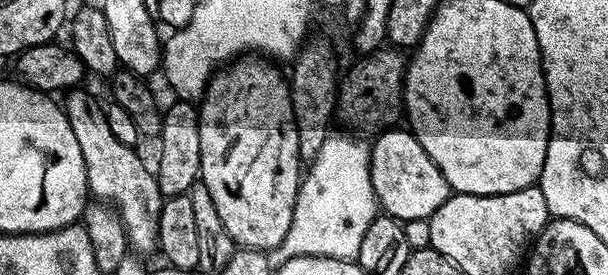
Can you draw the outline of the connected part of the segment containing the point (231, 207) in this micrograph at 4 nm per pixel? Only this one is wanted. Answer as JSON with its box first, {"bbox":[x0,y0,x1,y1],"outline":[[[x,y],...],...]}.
{"bbox":[198,55,302,251],"outline":[[[256,55],[233,60],[209,80],[198,105],[202,143],[199,180],[206,183],[206,191],[210,191],[210,199],[214,199],[214,208],[237,246],[265,251],[276,249],[278,243],[286,239],[302,180],[298,131],[294,111],[291,110],[289,82],[285,74],[280,74],[271,64],[275,65],[271,60]]]}

